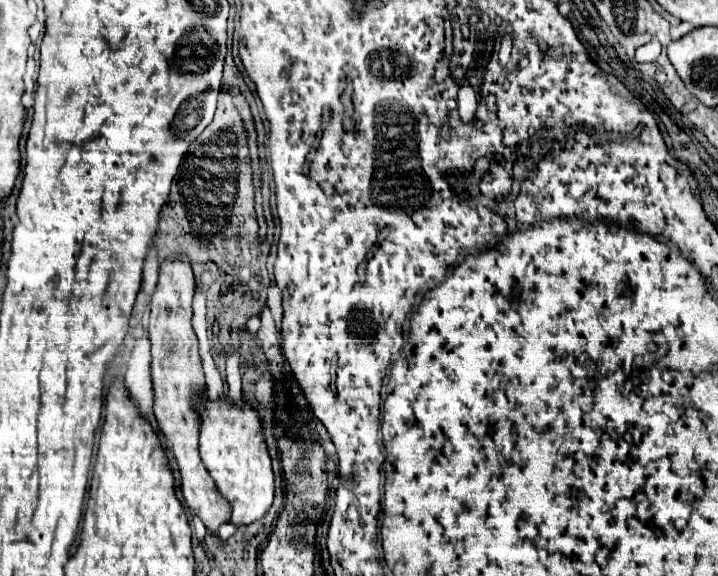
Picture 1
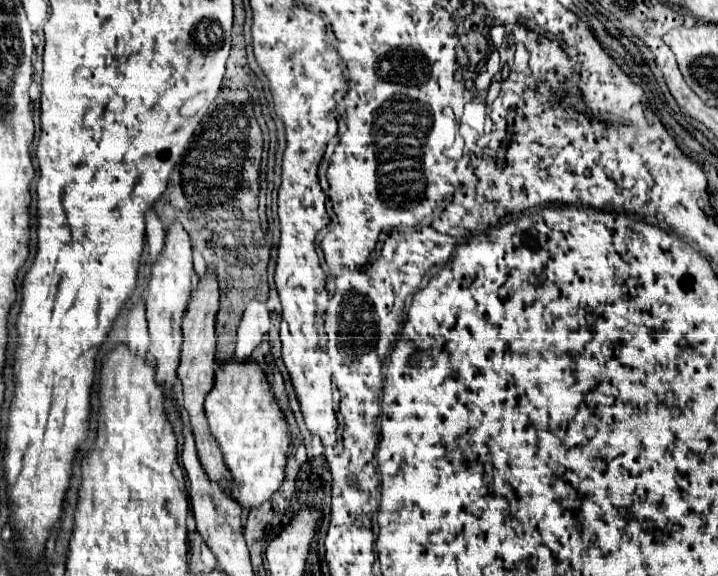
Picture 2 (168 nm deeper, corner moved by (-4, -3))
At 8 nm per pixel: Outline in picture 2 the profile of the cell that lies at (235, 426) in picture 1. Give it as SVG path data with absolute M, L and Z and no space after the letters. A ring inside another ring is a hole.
M226 358L216 368L214 388L206 396L204 410L210 430L224 454L224 462L232 472L232 498L246 508L262 504L282 486L290 430L258 362L254 358Z

